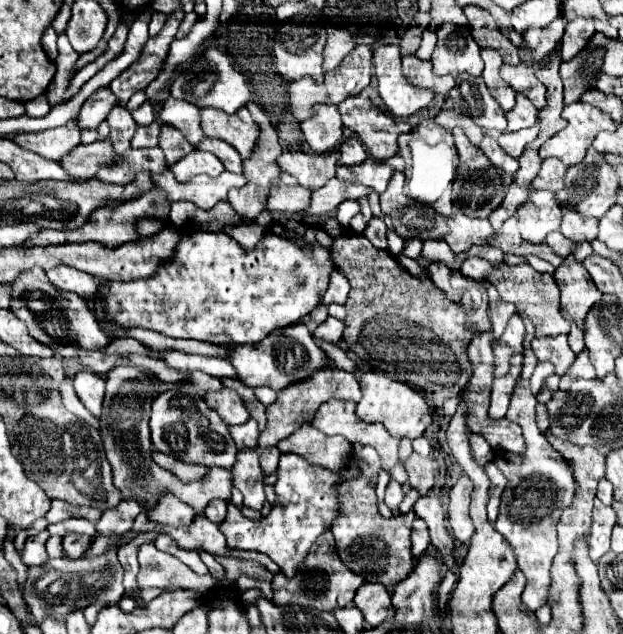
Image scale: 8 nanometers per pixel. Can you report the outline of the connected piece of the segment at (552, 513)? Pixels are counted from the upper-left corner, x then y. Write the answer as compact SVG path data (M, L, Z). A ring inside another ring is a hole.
M523 317L523 323L527 327L525 351L523 351L523 357L525 357L523 359L523 371L521 371L521 377L515 385L511 405L509 405L505 417L523 429L525 453L523 455L509 453L509 451L497 451L495 453L493 463L507 477L507 487L503 491L503 497L501 497L501 507L499 507L499 517L495 521L495 529L513 547L513 553L517 557L517 565L527 579L527 587L525 587L523 597L521 597L523 603L527 605L527 609L537 611L539 607L543 607L547 603L547 593L549 593L549 583L551 583L549 569L551 569L551 561L557 553L557 529L555 527L557 527L557 521L559 521L563 509L567 509L567 505L571 505L575 481L571 477L569 463L563 459L563 455L559 455L547 443L547 439L539 433L537 423L535 423L537 399L529 389L529 377L537 365L537 357L531 351L531 341L535 337L535 329L533 329L531 321L527 321L527 317Z

